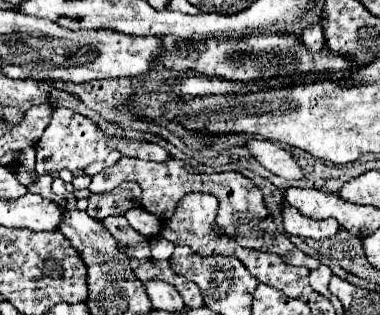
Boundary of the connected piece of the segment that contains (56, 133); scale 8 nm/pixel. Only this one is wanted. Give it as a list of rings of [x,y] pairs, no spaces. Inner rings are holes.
[[[56,108],[52,114],[52,120],[46,128],[46,132],[42,134],[42,138],[36,144],[36,156],[38,156],[38,148],[44,148],[44,162],[36,162],[36,172],[42,174],[54,174],[68,168],[74,173],[72,184],[74,187],[87,187],[90,183],[90,176],[76,176],[80,171],[85,171],[90,162],[98,160],[104,162],[106,156],[112,150],[118,150],[122,156],[130,156],[130,158],[142,158],[142,160],[152,160],[152,162],[166,162],[168,160],[168,152],[164,148],[160,148],[158,144],[150,144],[150,142],[134,142],[134,140],[124,140],[124,138],[110,138],[104,132],[100,132],[100,128],[88,120],[86,116],[74,114],[68,108]]]

